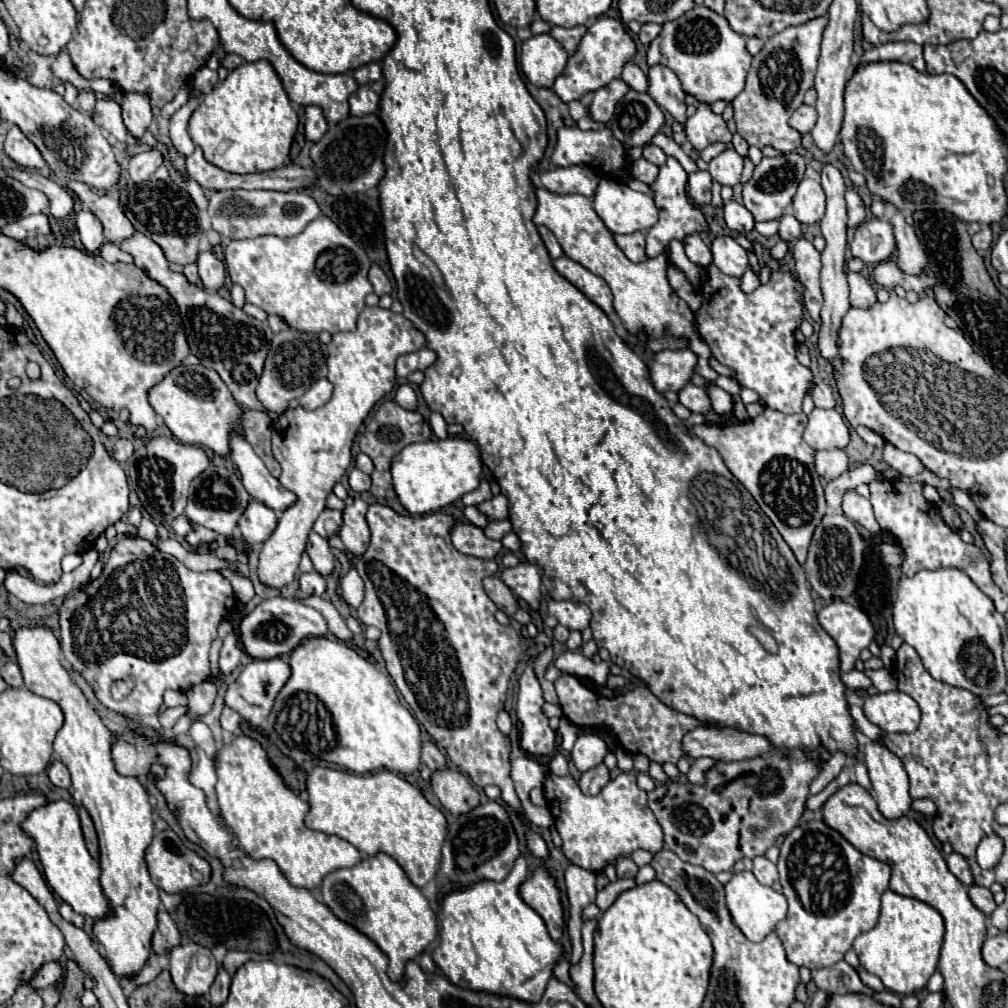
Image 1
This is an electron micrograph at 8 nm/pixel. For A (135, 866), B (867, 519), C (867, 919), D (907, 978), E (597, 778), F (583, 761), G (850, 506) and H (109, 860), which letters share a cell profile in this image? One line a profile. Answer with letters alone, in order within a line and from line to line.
A H
B G
C
D
E
F

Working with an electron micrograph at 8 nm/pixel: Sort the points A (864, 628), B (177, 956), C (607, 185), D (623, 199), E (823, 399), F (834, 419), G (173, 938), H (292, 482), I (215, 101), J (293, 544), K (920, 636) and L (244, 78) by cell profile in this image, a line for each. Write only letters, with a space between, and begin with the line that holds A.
A
B
C D
E
F
G
H J
I L
K

